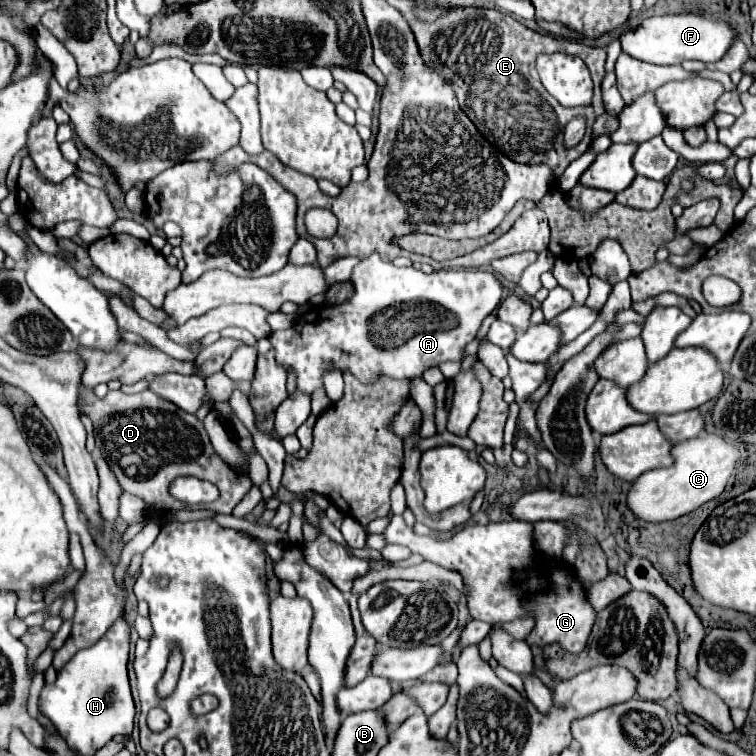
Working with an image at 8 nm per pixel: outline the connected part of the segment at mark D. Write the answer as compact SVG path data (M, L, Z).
M81 390L79 408L93 420L97 448L111 466L121 488L145 498L157 510L173 512L187 508L187 504L169 494L169 486L177 476L195 476L199 480L213 482L219 488L219 498L215 502L201 504L199 508L211 508L219 514L231 514L231 510L252 487L248 475L237 474L213 450L205 426L195 414L189 414L173 402L159 398L151 390L131 396L111 390L103 400L99 400L91 390Z

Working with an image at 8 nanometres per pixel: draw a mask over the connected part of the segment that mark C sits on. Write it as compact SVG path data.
M701 434L673 446L673 466L641 474L627 492L627 508L645 522L659 524L675 520L717 498L735 470L739 450L717 434Z

